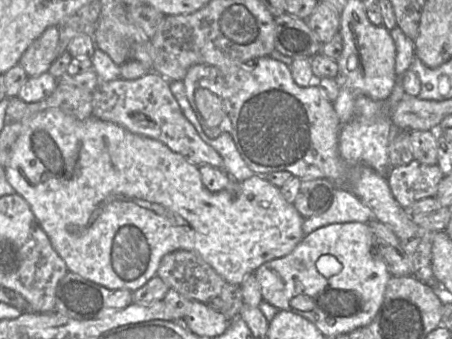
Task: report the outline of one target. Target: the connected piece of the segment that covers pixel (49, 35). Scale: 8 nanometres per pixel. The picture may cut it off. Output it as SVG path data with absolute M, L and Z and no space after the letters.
M57 26L48 27L23 53L17 65L21 66L28 77L48 72L57 58L59 30Z

